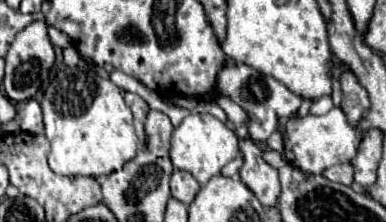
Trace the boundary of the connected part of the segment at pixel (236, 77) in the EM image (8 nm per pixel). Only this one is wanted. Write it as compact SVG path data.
M232 64L232 66L222 66L222 70L218 72L216 78L216 86L214 86L214 94L216 96L226 96L232 102L236 102L238 106L242 106L246 110L246 126L248 126L248 138L252 138L256 144L264 144L268 140L268 136L278 128L278 118L282 116L290 116L294 114L300 104L302 98L292 94L284 84L280 84L276 78L260 74L258 70L246 66L246 64Z

